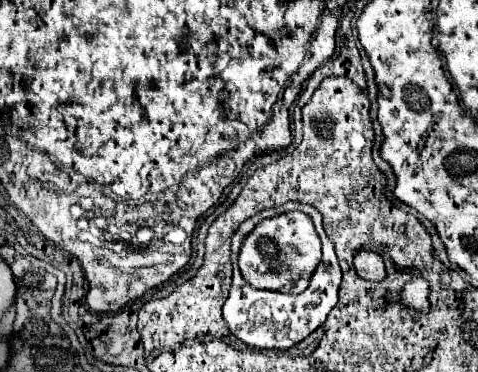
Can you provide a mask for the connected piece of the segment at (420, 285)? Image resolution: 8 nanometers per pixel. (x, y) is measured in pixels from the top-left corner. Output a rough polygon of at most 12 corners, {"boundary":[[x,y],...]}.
{"boundary":[[414,279],[400,289],[400,305],[430,311],[430,287]]}

